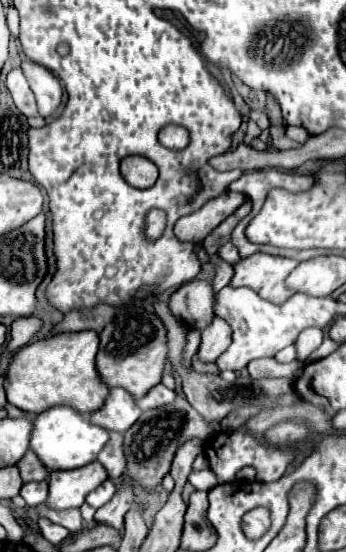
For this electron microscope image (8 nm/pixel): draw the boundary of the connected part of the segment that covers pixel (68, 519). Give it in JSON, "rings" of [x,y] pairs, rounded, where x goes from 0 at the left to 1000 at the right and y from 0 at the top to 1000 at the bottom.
{"rings":[[[124,913],[107,917],[107,924],[113,924],[113,935],[130,935],[130,938],[142,938],[142,942],[159,946],[159,949],[188,953],[205,967],[223,967],[223,964],[234,964],[234,960],[246,957],[228,924],[182,924],[182,928],[159,928],[159,924],[136,924]]]}

